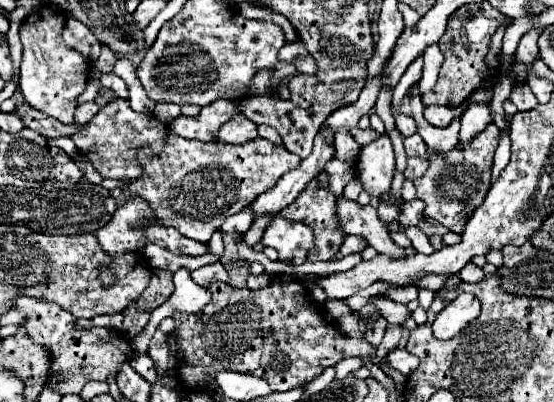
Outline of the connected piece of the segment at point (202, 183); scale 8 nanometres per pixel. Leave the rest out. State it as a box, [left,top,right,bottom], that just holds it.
[111,132,301,244]

